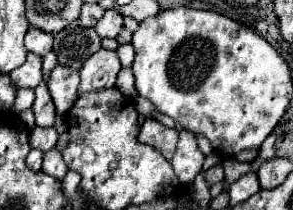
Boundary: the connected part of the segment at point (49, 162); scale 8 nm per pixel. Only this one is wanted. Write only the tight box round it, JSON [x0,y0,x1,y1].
[42,149,68,181]

